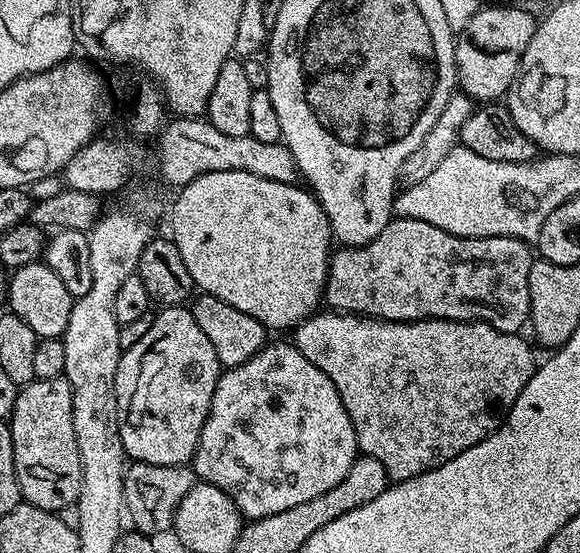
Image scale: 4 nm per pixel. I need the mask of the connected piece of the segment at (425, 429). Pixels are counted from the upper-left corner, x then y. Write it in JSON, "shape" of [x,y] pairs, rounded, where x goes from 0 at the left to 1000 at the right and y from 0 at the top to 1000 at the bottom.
{"shape":[[[598,562],[571,564],[566,568],[547,564],[516,582],[507,595],[510,600],[507,622],[512,631],[521,635],[521,642],[528,642],[528,649],[534,649],[534,656],[547,660],[576,693],[607,759],[619,817],[629,826],[652,830],[652,837],[659,837],[659,844],[669,854],[671,864],[678,872],[698,870],[728,859],[738,848],[750,848],[753,841],[766,841],[797,816],[817,808],[826,797],[855,781],[871,759],[876,741],[881,740],[883,731],[893,722],[893,714],[928,665],[928,653],[917,647],[919,626],[916,622],[910,626],[897,602],[867,602],[852,591],[836,588],[831,580],[769,580],[764,577],[659,580],[647,573],[616,570]]]}

